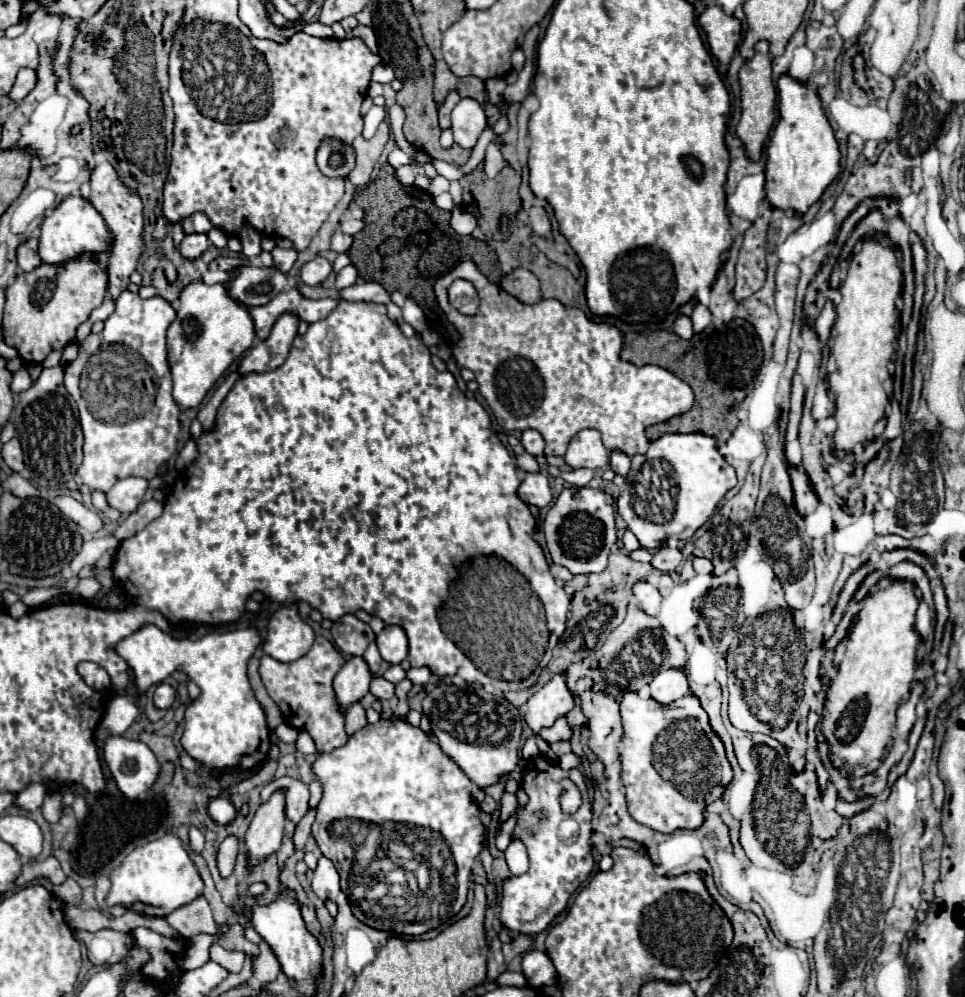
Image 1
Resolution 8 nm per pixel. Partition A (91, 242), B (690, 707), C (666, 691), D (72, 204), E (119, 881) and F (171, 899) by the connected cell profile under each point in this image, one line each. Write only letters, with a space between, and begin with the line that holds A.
A D
B
C
E F

